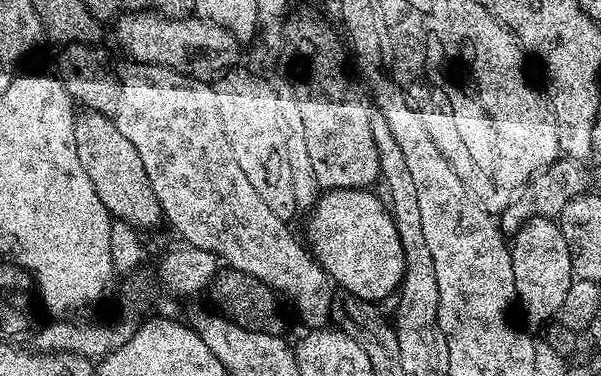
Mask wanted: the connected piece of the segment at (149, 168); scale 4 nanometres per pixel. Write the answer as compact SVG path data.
M132 59L126 63L117 68L121 98L117 98L113 119L117 130L121 130L121 134L133 142L137 154L141 154L141 166L145 166L149 186L157 194L163 220L171 223L172 230L179 235L176 237L182 243L209 250L228 269L243 271L267 283L286 303L287 300L291 303L300 322L307 324L303 326L308 329L324 327L333 316L333 305L337 300L336 285L301 240L299 245L298 238L291 233L292 225L277 218L265 206L264 199L254 190L241 167L237 166L235 152L230 148L221 124L217 95L212 85L165 66L143 64Z

